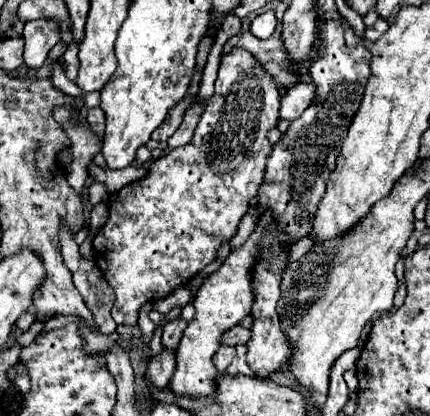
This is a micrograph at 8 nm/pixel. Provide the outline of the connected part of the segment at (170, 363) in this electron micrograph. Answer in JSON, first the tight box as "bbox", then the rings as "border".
{"bbox":[146,349,176,387],"border":[[[164,349],[156,357],[152,357],[146,371],[146,381],[154,383],[156,387],[166,387],[174,369],[176,369],[176,353]]]}

